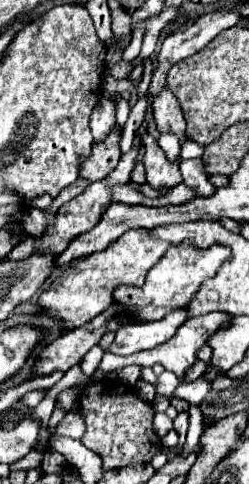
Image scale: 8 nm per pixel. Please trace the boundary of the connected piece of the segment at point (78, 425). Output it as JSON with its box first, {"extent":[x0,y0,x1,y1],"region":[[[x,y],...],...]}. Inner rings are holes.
{"extent":[56,407,84,439],"region":[[[74,407],[70,413],[64,415],[64,419],[56,427],[56,435],[64,435],[72,439],[80,439],[84,435],[84,421],[78,407]]]}

